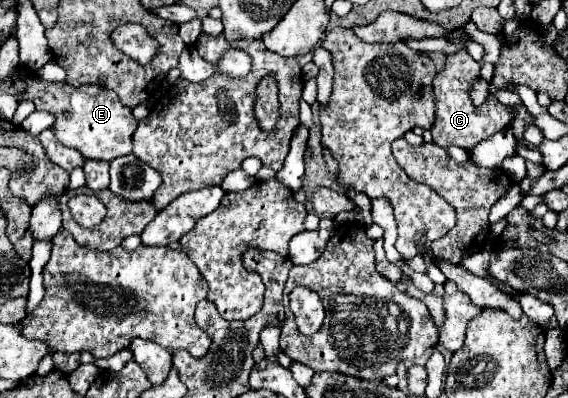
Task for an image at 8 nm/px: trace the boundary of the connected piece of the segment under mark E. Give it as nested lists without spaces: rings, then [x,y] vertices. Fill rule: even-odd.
[[[27,72],[25,82],[27,82],[27,94],[21,96],[19,100],[31,100],[35,102],[37,110],[53,112],[57,116],[53,132],[65,146],[79,150],[85,158],[107,162],[131,152],[131,138],[139,122],[135,120],[133,110],[123,106],[119,96],[115,96],[115,92],[99,86],[75,88],[71,84],[53,84],[41,80],[37,74],[31,72]]]

